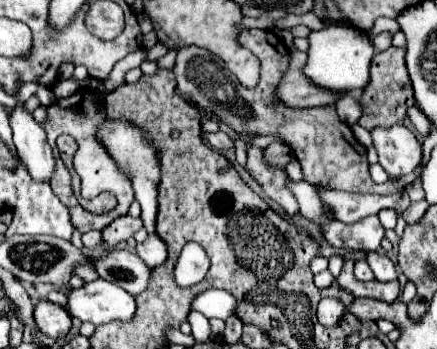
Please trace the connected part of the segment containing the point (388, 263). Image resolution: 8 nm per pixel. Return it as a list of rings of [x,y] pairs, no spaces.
[[[369,252],[367,256],[367,262],[375,274],[377,280],[381,282],[389,282],[389,280],[395,280],[397,278],[397,272],[395,272],[395,264],[389,256],[385,254],[377,254],[377,252]]]

